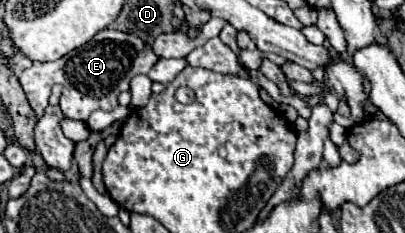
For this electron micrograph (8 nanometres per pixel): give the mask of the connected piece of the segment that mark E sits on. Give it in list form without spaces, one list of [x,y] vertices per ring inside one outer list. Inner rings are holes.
[[[102,29],[86,45],[60,57],[58,61],[52,61],[52,63],[36,61],[30,69],[24,69],[20,73],[20,85],[30,101],[30,107],[40,117],[48,105],[52,85],[62,83],[64,91],[60,97],[60,107],[62,107],[64,117],[76,119],[76,121],[88,121],[94,109],[102,109],[102,111],[116,109],[118,93],[130,91],[132,77],[146,75],[158,59],[160,57],[152,53],[152,47],[144,43],[140,37],[132,33],[124,33],[124,31]],[[68,63],[74,63],[74,65],[68,65]]]

